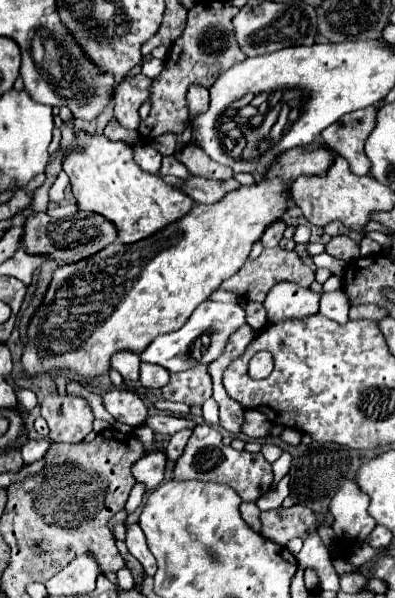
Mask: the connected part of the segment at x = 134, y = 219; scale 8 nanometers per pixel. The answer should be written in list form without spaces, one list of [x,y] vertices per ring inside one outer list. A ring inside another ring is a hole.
[[[78,134],[82,152],[68,156],[64,172],[70,176],[70,188],[76,198],[78,210],[102,214],[118,230],[122,244],[140,242],[160,230],[178,222],[194,208],[194,202],[174,186],[168,186],[162,178],[140,170],[134,162],[132,148],[124,142],[112,142],[106,136]]]

